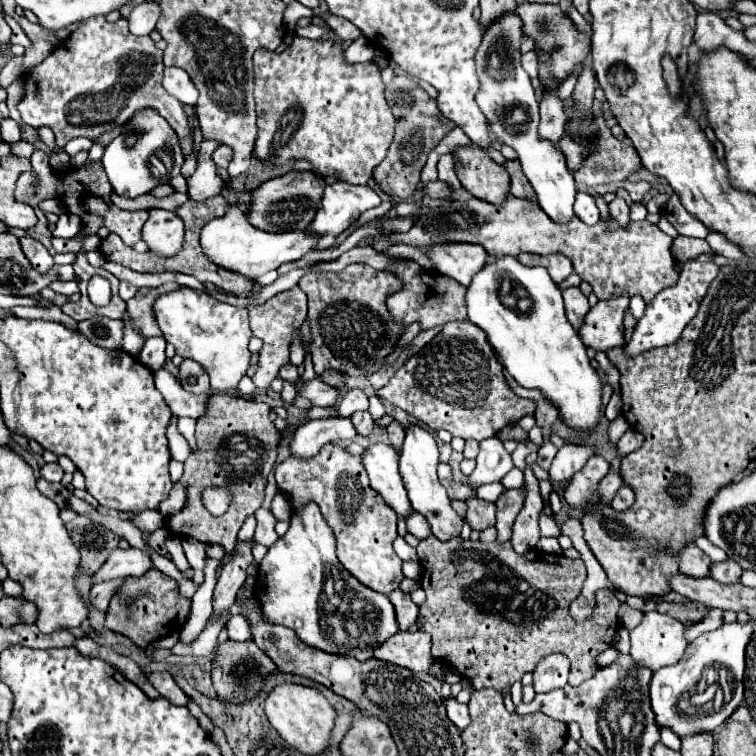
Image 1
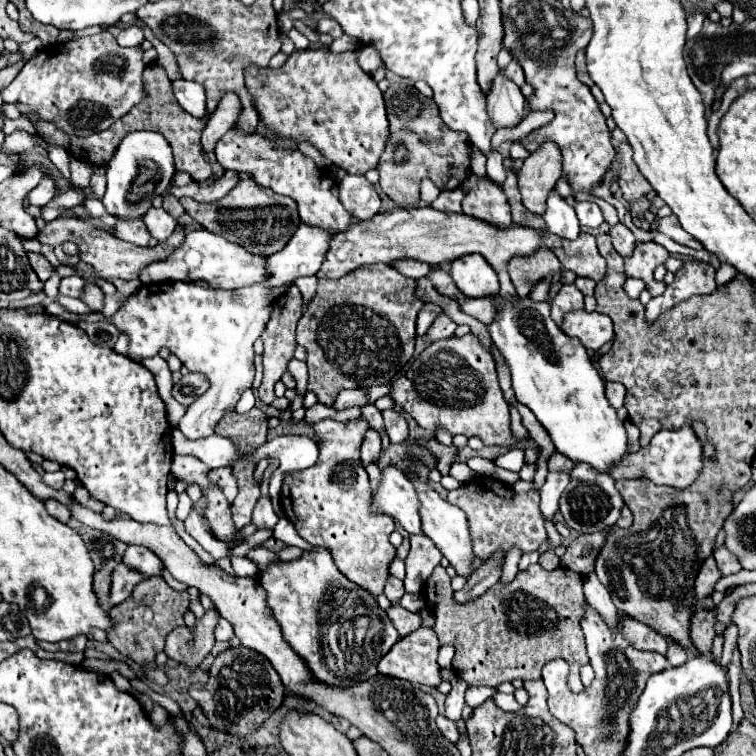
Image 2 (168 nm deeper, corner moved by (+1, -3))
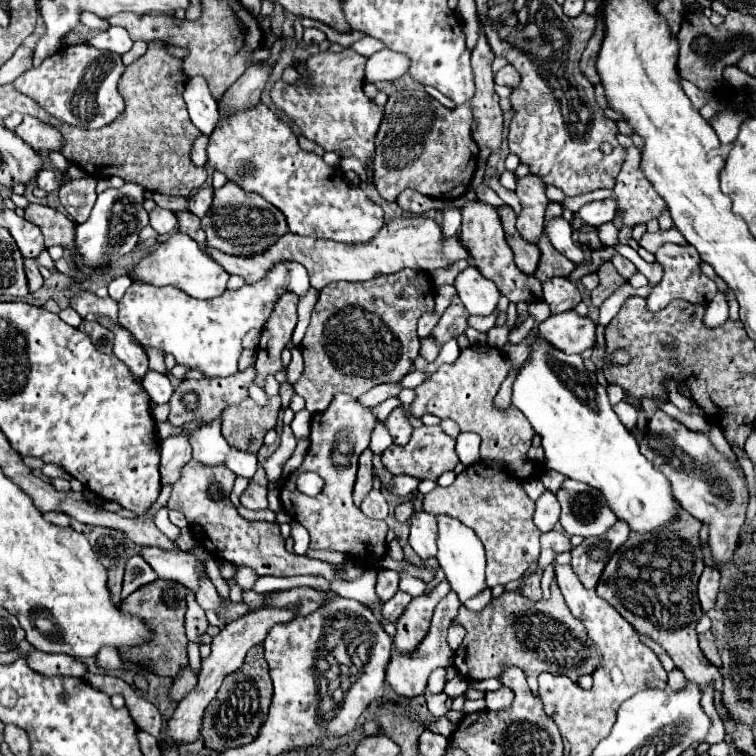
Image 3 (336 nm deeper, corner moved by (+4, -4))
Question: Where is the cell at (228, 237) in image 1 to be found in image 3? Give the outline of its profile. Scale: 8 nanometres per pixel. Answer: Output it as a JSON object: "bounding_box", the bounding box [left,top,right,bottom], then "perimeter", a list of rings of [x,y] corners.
{"bounding_box":[130,233,228,299],"perimeter":[[[174,233],[168,241],[164,241],[162,245],[158,245],[156,251],[152,251],[150,255],[146,255],[132,271],[130,277],[134,281],[146,281],[150,285],[156,287],[164,287],[164,285],[174,285],[182,291],[186,291],[190,297],[198,297],[198,299],[210,299],[210,297],[218,297],[226,291],[226,283],[228,283],[228,273],[226,269],[222,269],[198,243],[192,241],[192,237],[188,237],[186,233]]]}

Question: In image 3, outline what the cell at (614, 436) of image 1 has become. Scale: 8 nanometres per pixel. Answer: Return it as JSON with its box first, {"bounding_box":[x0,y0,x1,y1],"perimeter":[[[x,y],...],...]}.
{"bounding_box":[642,411,748,571],"perimeter":[[[656,411],[648,421],[648,435],[642,439],[644,455],[652,465],[664,473],[672,485],[672,493],[678,503],[696,519],[710,525],[708,545],[714,565],[722,571],[738,547],[738,533],[746,519],[748,487],[746,479],[738,475],[732,465],[714,449],[710,439],[702,433],[690,431],[686,425],[668,417],[664,411]]]}

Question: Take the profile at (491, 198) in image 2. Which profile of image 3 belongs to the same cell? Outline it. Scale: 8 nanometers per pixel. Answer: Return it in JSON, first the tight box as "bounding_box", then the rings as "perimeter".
{"bounding_box":[460,201,542,303],"perimeter":[[[466,201],[466,205],[462,207],[462,227],[460,227],[460,239],[466,245],[466,249],[470,251],[470,255],[474,257],[474,265],[478,267],[478,271],[486,277],[492,279],[500,293],[506,295],[512,303],[520,303],[520,301],[540,301],[542,299],[542,285],[536,281],[534,275],[526,275],[522,273],[512,259],[512,249],[506,245],[506,237],[504,237],[504,229],[498,217],[496,207],[482,203],[482,201]]]}

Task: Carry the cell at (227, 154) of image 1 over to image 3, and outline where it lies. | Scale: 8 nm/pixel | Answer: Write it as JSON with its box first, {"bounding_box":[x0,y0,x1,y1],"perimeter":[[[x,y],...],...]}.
{"bounding_box":[208,105,384,243],"perimeter":[[[256,105],[224,119],[208,143],[208,163],[244,191],[254,191],[276,205],[288,221],[290,233],[332,239],[340,243],[370,241],[384,225],[384,213],[362,189],[352,189],[322,157],[298,145],[290,125],[266,105]]]}

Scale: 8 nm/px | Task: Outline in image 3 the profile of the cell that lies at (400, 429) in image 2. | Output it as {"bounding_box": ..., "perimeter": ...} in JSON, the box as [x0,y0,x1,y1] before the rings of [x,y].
{"bounding_box":[386,407,412,445],"perimeter":[[[396,407],[392,409],[392,413],[388,415],[386,419],[386,427],[394,439],[396,445],[406,445],[410,441],[410,435],[412,435],[412,427],[404,415],[404,409],[402,407]]]}

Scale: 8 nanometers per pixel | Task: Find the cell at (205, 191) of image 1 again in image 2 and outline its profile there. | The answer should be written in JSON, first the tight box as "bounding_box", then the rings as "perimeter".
{"bounding_box":[201,92,243,150],"perimeter":[[[227,92],[221,102],[217,104],[215,112],[209,116],[207,120],[207,126],[203,130],[203,136],[201,136],[201,144],[203,144],[203,150],[213,150],[217,140],[229,130],[235,126],[239,114],[241,114],[243,106],[241,106],[241,100],[235,92]]]}

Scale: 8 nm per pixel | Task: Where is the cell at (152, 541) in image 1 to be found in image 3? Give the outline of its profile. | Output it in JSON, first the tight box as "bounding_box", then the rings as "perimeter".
{"bounding_box":[186,589,208,643],"perimeter":[[[188,589],[188,595],[186,595],[186,603],[188,603],[188,611],[186,611],[186,635],[188,635],[190,641],[200,643],[198,637],[200,637],[200,635],[206,631],[206,627],[208,627],[206,615],[204,615],[202,607],[198,607],[196,597],[194,597],[194,593],[190,593],[190,589]]]}

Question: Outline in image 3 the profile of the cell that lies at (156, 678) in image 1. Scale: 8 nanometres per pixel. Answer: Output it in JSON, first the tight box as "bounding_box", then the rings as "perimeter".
{"bounding_box":[26,651,88,677],"perimeter":[[[32,651],[26,655],[28,665],[42,675],[68,675],[68,677],[84,677],[88,675],[88,667],[70,655],[52,655],[42,651]]]}

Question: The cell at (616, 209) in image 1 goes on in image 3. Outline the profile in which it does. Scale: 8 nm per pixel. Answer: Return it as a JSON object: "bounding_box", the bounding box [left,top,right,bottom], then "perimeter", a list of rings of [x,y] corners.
{"bounding_box":[612,253,636,279],"perimeter":[[[614,253],[612,263],[614,263],[614,267],[618,269],[618,273],[620,273],[624,279],[630,279],[630,277],[636,273],[634,263],[632,263],[632,261],[628,261],[628,259],[624,259],[620,253]]]}

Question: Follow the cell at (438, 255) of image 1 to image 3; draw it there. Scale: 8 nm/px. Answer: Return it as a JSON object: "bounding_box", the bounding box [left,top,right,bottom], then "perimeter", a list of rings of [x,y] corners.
{"bounding_box":[454,267,498,315],"perimeter":[[[466,267],[460,271],[454,283],[460,301],[470,315],[490,315],[498,303],[498,287],[490,279],[482,277],[476,267]]]}

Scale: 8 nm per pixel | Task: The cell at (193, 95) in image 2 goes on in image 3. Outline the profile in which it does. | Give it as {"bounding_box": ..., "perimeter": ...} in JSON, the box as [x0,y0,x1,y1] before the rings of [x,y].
{"bounding_box":[184,77,218,135],"perimeter":[[[192,77],[186,81],[184,101],[186,101],[192,123],[204,135],[210,135],[218,123],[218,103],[210,95],[208,85],[202,77]]]}

